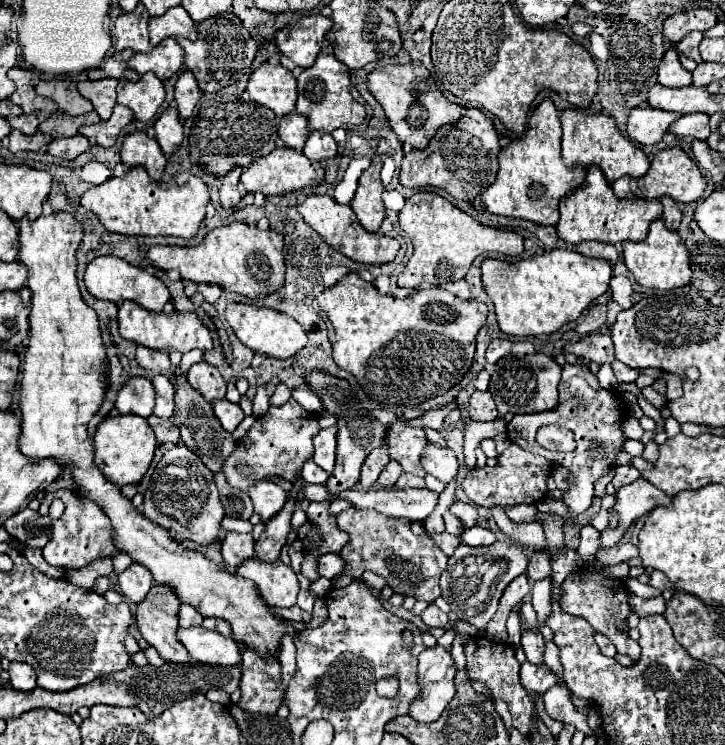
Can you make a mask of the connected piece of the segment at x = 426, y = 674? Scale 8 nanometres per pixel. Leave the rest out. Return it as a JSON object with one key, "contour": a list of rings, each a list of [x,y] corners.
{"contour":[[[441,647],[425,649],[419,655],[419,687],[421,697],[411,701],[409,715],[415,721],[431,723],[437,721],[443,709],[449,705],[449,701],[455,695],[455,667],[449,651]]]}

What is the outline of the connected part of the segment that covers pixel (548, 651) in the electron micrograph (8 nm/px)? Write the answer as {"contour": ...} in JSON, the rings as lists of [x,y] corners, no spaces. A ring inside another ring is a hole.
{"contour":[[[545,641],[545,665],[551,667],[551,671],[555,671],[559,675],[559,681],[563,683],[563,677],[561,677],[561,661],[559,661],[559,649],[553,641]]]}

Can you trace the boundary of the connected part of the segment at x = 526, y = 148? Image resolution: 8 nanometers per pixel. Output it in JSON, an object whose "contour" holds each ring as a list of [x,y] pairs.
{"contour":[[[545,99],[531,113],[525,133],[517,139],[511,139],[511,143],[501,149],[497,179],[491,187],[487,187],[487,191],[483,191],[481,199],[489,213],[521,217],[539,225],[557,225],[561,197],[579,187],[583,179],[583,167],[567,167],[561,159],[559,111],[551,99]]]}

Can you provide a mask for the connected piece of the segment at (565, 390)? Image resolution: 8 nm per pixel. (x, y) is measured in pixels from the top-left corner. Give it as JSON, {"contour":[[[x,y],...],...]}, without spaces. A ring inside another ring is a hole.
{"contour":[[[565,363],[563,365],[563,377],[561,377],[561,383],[559,383],[559,407],[555,407],[555,411],[541,411],[539,415],[515,415],[511,419],[511,423],[507,425],[507,435],[513,443],[521,445],[525,451],[545,455],[553,463],[569,469],[571,489],[565,491],[563,501],[569,505],[569,509],[575,517],[579,513],[583,513],[585,509],[589,509],[589,505],[593,501],[593,487],[595,487],[597,479],[601,479],[611,469],[615,469],[617,455],[623,451],[625,435],[623,435],[621,423],[627,417],[627,407],[625,409],[621,409],[621,407],[625,407],[625,403],[617,397],[617,393],[603,389],[599,385],[597,377],[589,371],[587,365]],[[545,423],[567,425],[567,429],[571,429],[575,433],[575,441],[577,441],[575,451],[559,453],[559,451],[543,449],[535,441],[535,433]]]}

